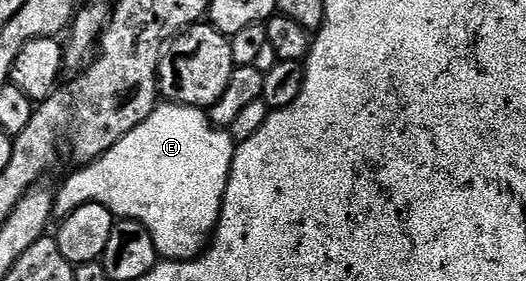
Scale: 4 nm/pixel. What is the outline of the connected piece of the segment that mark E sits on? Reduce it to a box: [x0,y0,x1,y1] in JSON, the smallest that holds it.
[52,101,234,260]

